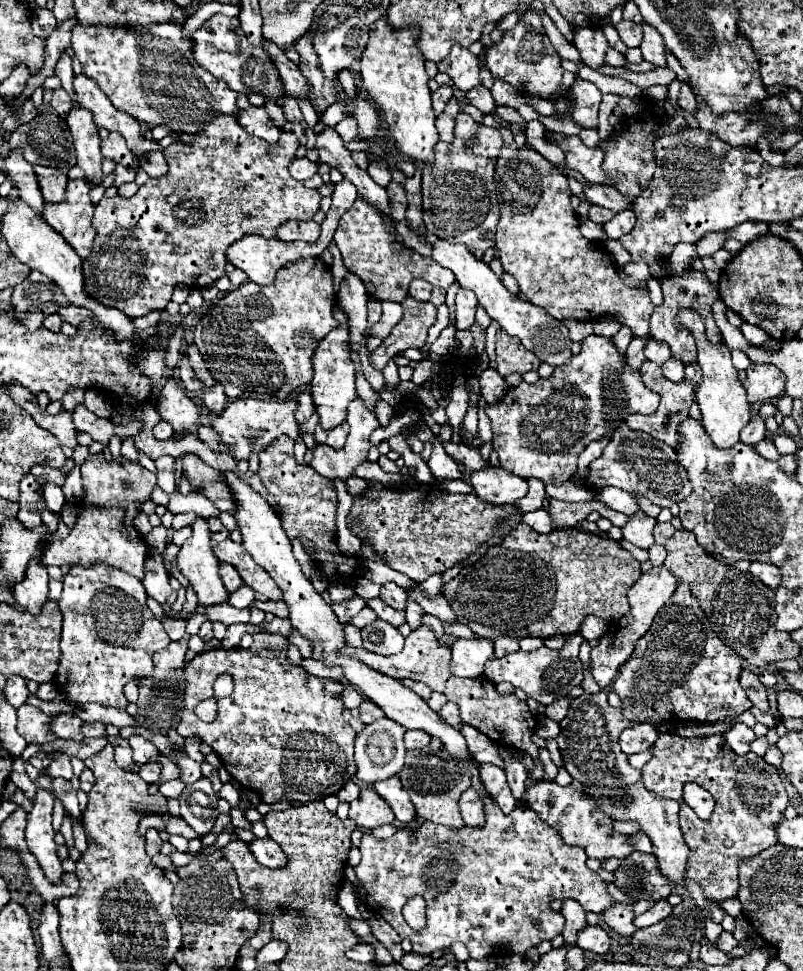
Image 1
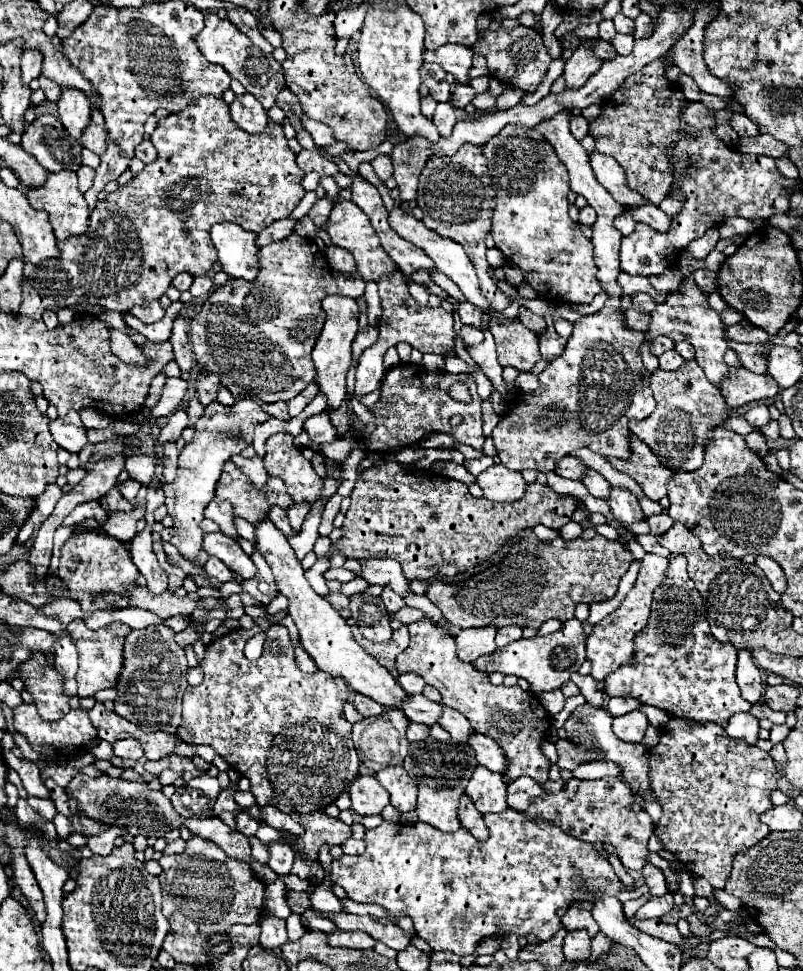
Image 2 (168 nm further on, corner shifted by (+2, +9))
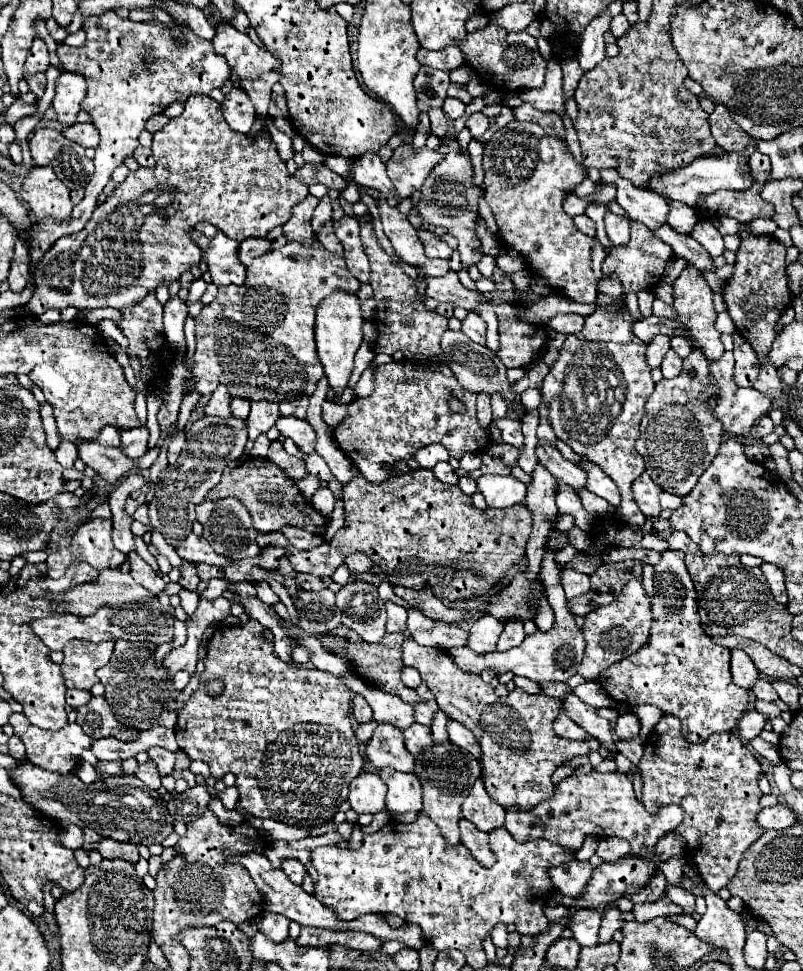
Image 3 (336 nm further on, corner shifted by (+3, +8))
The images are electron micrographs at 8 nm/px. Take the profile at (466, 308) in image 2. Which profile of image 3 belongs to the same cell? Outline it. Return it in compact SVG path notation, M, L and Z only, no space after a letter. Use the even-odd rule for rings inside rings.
M470 311L462 321L462 333L470 337L474 343L486 345L486 323L476 311Z

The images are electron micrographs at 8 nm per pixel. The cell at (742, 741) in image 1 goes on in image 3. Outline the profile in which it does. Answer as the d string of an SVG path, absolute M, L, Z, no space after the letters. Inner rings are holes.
M752 709L752 711L744 713L744 717L742 717L740 723L738 723L736 733L738 733L738 737L740 737L742 741L752 741L754 737L760 735L764 723L766 723L766 717L762 717L762 713L758 713L756 709Z

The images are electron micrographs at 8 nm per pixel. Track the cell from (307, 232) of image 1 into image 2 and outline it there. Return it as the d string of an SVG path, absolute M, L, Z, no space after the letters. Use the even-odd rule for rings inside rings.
M285 218L285 220L277 220L277 222L269 224L269 228L265 228L261 234L257 234L257 246L263 248L271 242L287 238L293 232L295 224L297 224L297 220L293 220L293 218Z

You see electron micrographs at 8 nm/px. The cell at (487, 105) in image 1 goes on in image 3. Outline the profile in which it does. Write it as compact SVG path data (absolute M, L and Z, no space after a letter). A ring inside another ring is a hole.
M446 97L444 101L444 113L450 117L450 119L458 119L464 115L464 109L466 109L466 103L460 101L458 97Z

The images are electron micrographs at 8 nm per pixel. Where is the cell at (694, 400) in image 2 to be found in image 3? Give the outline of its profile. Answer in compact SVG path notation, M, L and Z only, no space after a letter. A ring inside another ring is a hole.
M692 349L690 357L684 359L682 373L674 379L662 379L656 383L654 393L646 401L646 413L640 423L636 451L640 451L644 457L646 471L652 481L660 483L660 487L668 493L686 495L692 491L698 477L718 453L722 441L722 423L714 415L716 385L714 389L712 385L708 361L700 349Z

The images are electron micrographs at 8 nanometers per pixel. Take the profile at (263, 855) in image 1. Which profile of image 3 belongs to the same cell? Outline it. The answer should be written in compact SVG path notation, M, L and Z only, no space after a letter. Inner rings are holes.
M284 859L280 869L282 869L282 871L288 875L288 879L290 879L292 883L296 883L296 885L300 885L302 879L304 879L304 875L306 875L306 867L304 867L298 859Z

